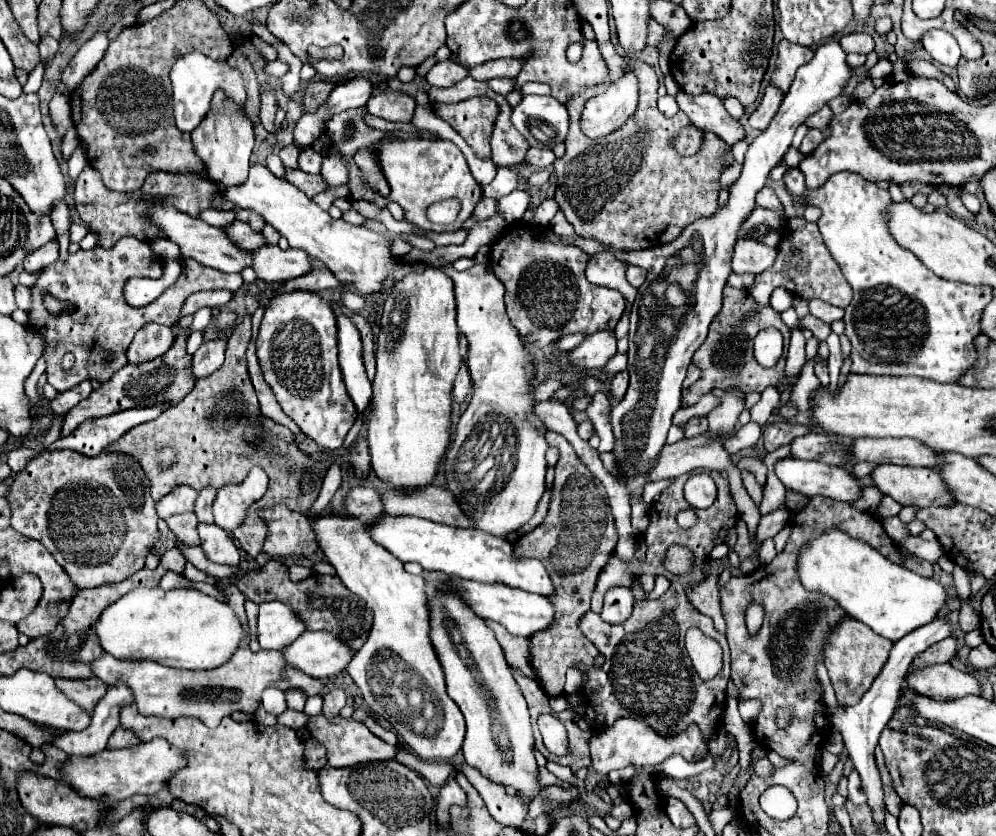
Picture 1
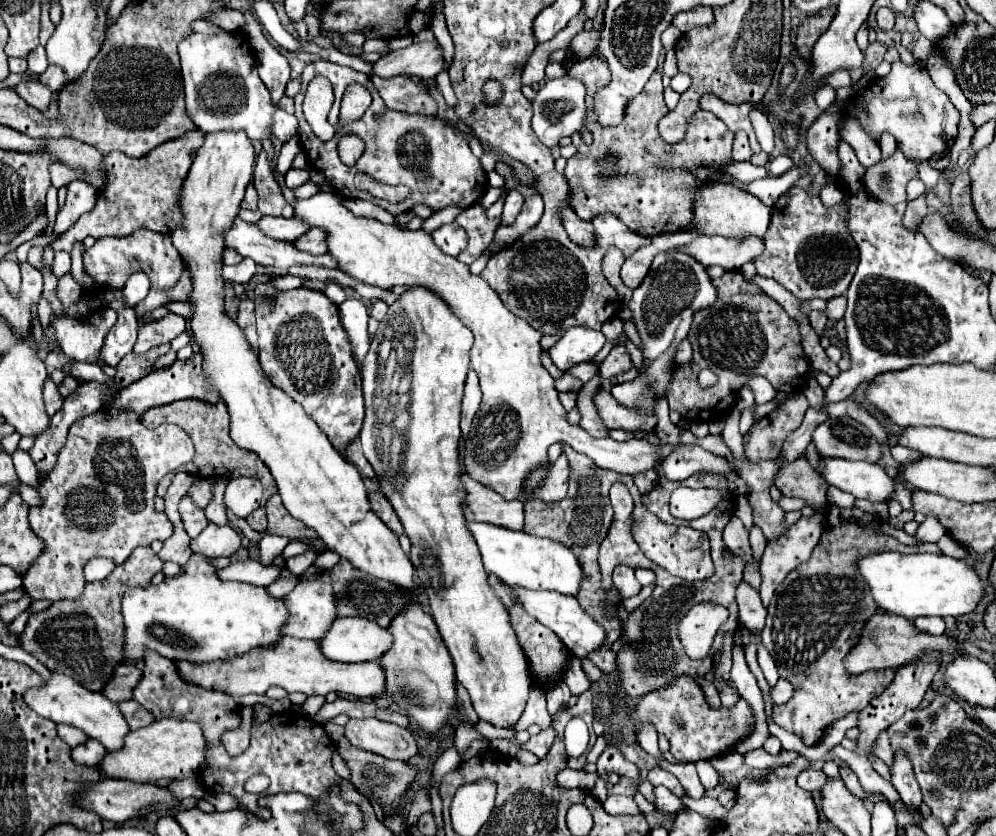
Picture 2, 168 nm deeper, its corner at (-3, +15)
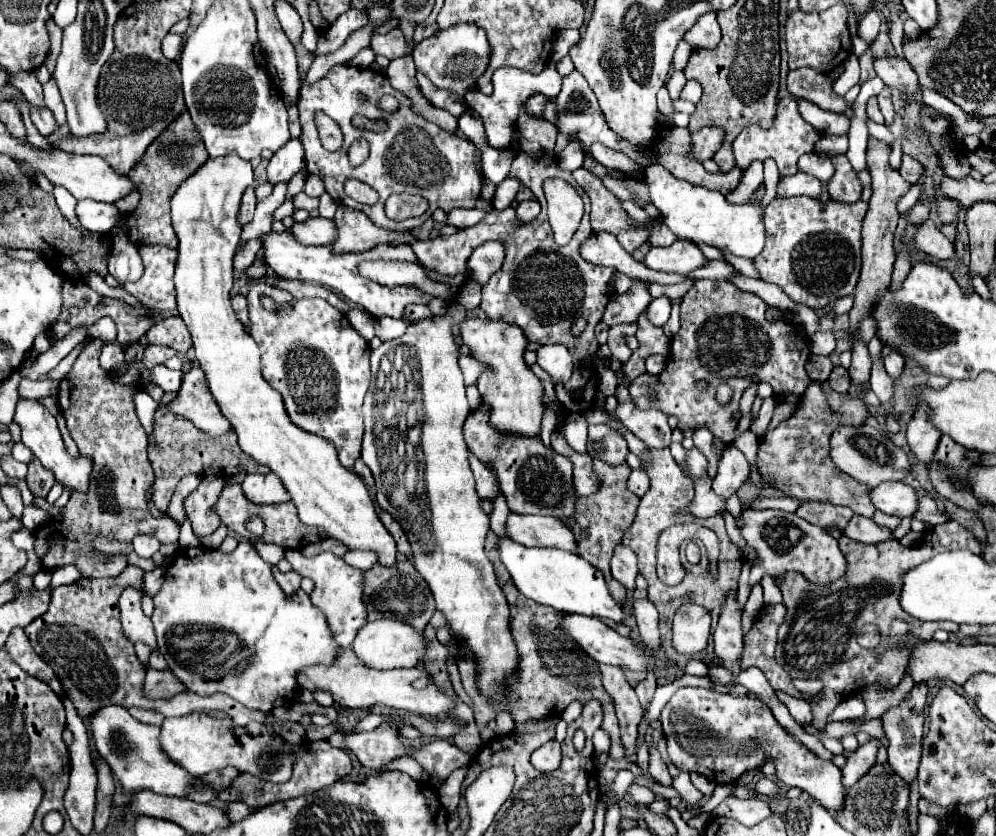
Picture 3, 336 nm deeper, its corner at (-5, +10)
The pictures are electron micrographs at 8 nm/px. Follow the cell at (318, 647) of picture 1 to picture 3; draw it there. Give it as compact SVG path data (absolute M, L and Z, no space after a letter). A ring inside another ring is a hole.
M376 620L366 622L354 642L352 650L358 660L362 660L366 666L372 666L374 670L388 670L388 668L414 668L424 658L424 636L412 630L412 626L398 622L398 620Z

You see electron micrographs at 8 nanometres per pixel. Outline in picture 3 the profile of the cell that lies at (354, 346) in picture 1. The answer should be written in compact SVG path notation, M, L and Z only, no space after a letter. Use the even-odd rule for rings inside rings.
M352 308L346 316L348 316L352 328L354 328L366 342L370 342L370 340L374 338L374 318L372 318L372 314L368 314L368 312L362 310L362 308Z

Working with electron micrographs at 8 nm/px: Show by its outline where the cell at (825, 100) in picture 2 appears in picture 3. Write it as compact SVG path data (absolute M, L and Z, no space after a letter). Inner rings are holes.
M850 54L848 60L844 62L844 74L832 84L832 92L838 96L844 96L854 84L858 84L860 78L860 68L858 68L858 56Z

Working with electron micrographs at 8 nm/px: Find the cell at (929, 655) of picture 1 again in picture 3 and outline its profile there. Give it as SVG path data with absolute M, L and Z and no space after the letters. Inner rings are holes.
M870 738L870 742L858 746L858 750L848 756L846 766L842 768L846 788L856 784L876 764L876 754L878 754L880 744L882 744L880 738Z

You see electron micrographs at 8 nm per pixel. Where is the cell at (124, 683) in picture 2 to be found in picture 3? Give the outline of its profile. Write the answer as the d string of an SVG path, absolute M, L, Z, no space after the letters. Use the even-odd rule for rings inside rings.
M148 668L144 688L142 688L146 698L166 698L166 700L170 700L174 694L178 694L182 690L184 690L184 686L168 670L160 672L160 670Z

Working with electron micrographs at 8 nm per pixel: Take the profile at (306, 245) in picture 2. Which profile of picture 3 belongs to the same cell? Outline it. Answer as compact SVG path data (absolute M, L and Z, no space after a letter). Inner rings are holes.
M338 206L334 216L334 226L336 226L336 238L330 244L334 254L364 252L378 244L408 244L414 238L410 230L394 232L378 228L370 222L370 218L364 212L348 206Z

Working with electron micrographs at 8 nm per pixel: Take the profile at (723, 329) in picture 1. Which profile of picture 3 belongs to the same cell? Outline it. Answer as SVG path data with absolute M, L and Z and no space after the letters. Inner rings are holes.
M698 280L682 298L682 326L678 334L672 336L670 358L664 372L658 376L642 374L628 384L634 406L638 410L654 408L666 416L676 416L682 432L706 426L718 440L730 444L740 420L738 402L750 384L768 382L774 388L774 394L792 394L800 398L810 386L810 376L804 368L810 360L806 336L798 326L794 328L792 322L768 320L766 310L768 304L760 296L736 288L732 282ZM698 380L708 380L710 386L706 390L698 390ZM720 384L728 384L732 388L732 400L724 406L714 400ZM646 386L656 390L656 402L648 402Z

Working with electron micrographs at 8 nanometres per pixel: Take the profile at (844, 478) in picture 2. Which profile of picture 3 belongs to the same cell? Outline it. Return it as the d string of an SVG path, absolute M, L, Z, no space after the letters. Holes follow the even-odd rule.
M882 482L870 488L868 496L880 512L896 514L900 518L912 516L916 512L918 494L912 486L906 486L904 482Z

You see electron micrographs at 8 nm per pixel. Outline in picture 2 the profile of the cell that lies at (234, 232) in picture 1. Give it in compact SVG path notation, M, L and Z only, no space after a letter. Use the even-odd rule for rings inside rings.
M262 217L256 223L266 235L274 237L274 239L282 239L282 241L296 241L298 237L302 237L304 233L308 233L310 225L306 225L306 221L298 221L298 217Z

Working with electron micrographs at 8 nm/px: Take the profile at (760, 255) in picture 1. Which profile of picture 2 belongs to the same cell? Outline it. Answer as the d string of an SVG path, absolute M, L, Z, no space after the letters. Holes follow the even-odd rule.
M698 237L686 245L668 249L668 253L670 251L690 253L690 257L698 259L700 265L706 265L706 267L720 265L732 271L732 269L740 269L746 261L752 261L754 257L758 257L762 249L764 249L764 243L758 237L748 237L744 241L726 239L726 237Z

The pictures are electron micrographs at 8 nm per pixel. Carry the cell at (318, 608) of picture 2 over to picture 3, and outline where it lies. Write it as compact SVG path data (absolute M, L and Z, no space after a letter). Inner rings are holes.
M286 550L286 560L292 564L294 572L310 578L316 584L314 592L310 594L312 604L326 616L336 644L350 648L352 638L356 636L356 630L366 622L366 608L362 604L362 588L360 588L362 570L348 566L342 558L336 558L334 554L328 554L328 552L306 558L298 550Z

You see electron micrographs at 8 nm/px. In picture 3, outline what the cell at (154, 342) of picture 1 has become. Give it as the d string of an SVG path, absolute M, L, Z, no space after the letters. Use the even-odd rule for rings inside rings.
M168 316L156 322L144 338L148 344L164 344L178 350L180 354L186 354L192 346L192 340L188 338L188 328L184 326L184 320L180 316Z

